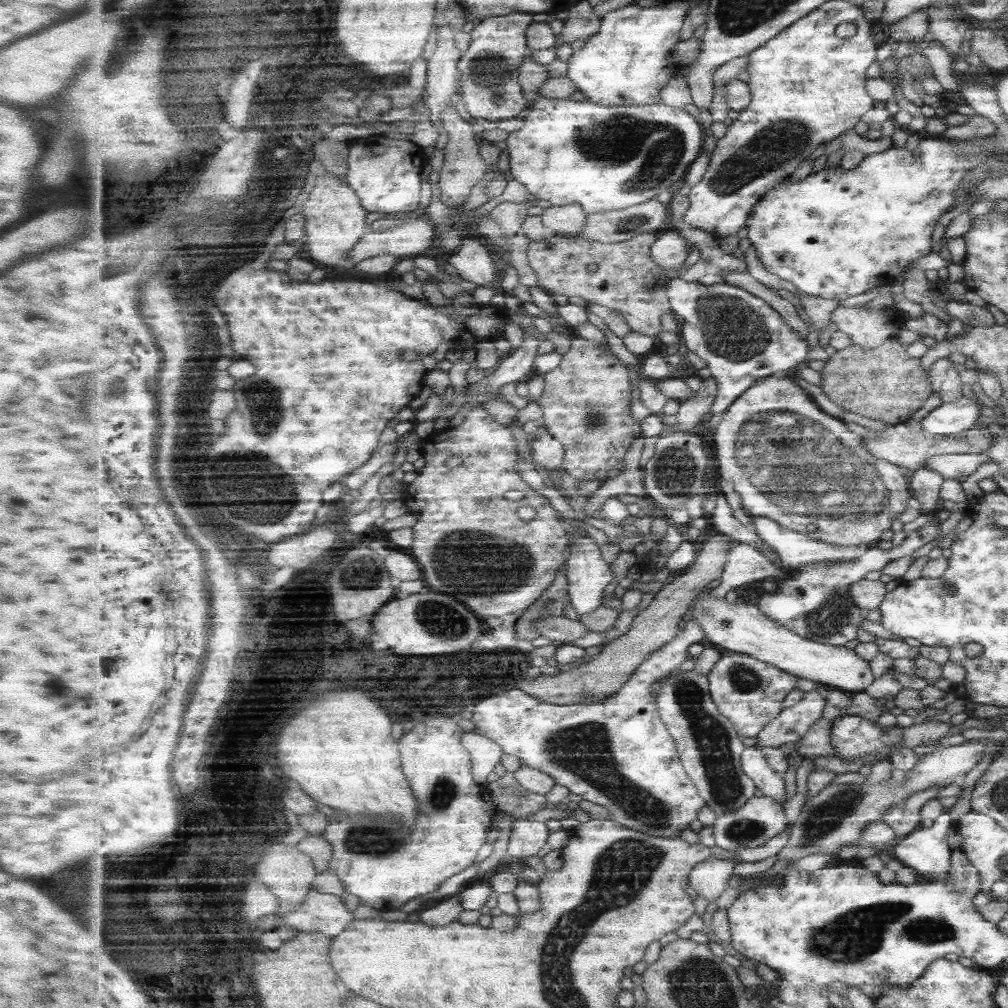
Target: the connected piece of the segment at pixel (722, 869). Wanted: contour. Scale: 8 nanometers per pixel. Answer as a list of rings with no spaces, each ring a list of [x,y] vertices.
[[[711,858],[697,864],[690,874],[690,886],[707,902],[715,902],[727,888],[737,866],[734,859]]]

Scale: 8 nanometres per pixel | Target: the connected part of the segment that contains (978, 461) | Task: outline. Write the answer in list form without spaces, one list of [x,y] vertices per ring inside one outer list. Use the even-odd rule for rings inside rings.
[[[985,453],[981,454],[942,454],[934,456],[926,462],[927,468],[940,472],[947,478],[961,478],[975,474],[986,462],[992,458]]]

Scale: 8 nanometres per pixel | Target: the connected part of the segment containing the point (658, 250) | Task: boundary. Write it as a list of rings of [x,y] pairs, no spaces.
[[[672,230],[662,231],[657,242],[652,246],[652,259],[664,270],[684,268],[689,253],[685,238]]]

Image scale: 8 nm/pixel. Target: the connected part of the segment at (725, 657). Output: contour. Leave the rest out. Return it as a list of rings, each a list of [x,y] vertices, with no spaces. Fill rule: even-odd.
[[[729,652],[722,655],[708,677],[710,693],[719,712],[734,724],[743,739],[757,737],[785,710],[785,700],[793,692],[798,679],[798,676],[757,657]]]

